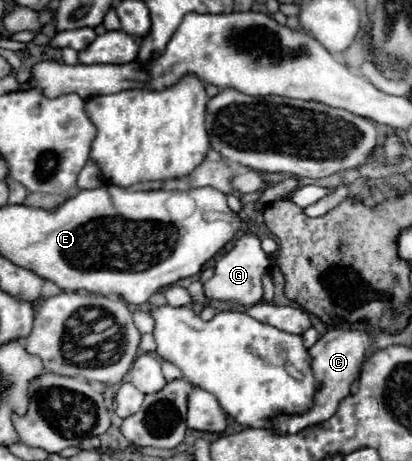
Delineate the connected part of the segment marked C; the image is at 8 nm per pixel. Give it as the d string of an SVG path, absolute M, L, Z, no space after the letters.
M329 330L313 348L309 348L311 354L311 368L313 376L319 382L319 388L313 396L313 406L307 412L297 412L297 414L277 414L271 418L269 428L275 434L297 434L299 430L319 424L323 420L329 420L335 414L335 408L343 396L349 394L351 382L357 378L359 368L363 360L367 358L369 350L369 334L359 332L359 330Z

